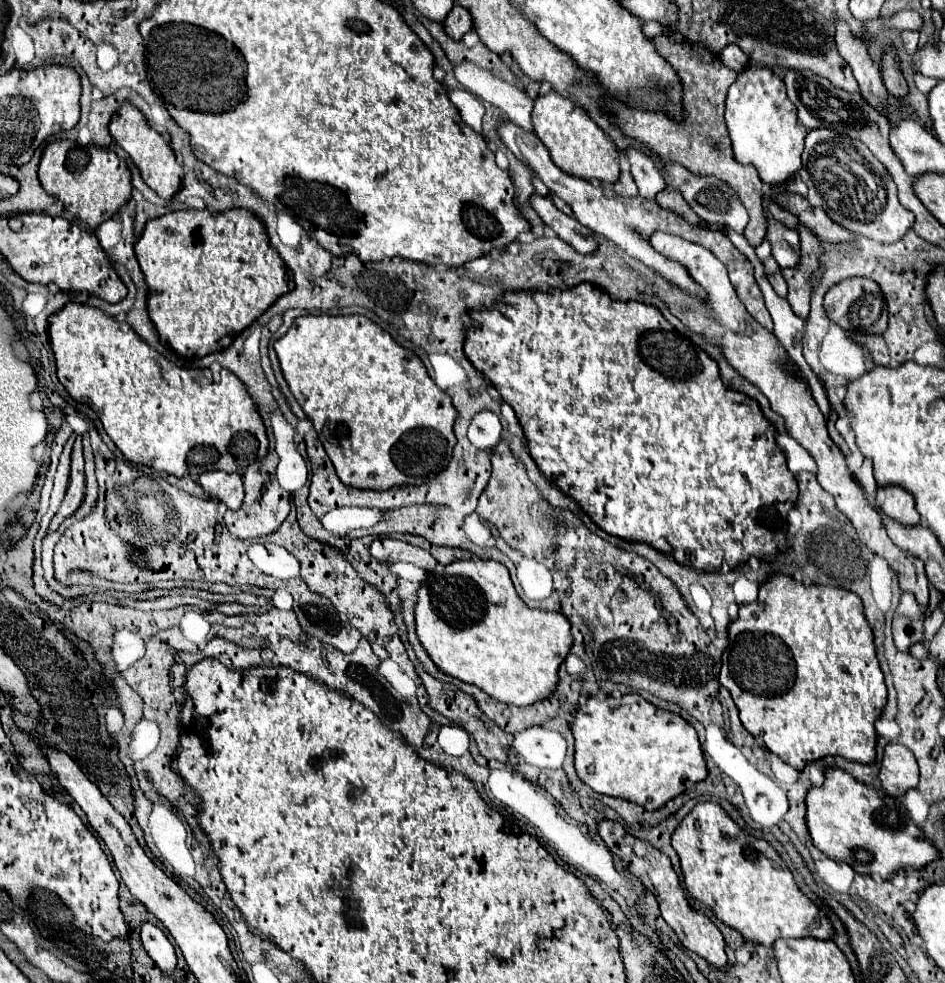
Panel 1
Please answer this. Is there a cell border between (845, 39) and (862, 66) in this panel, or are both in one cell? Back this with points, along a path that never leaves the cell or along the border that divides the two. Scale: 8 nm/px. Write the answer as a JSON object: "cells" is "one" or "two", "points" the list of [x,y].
{"cells":"one","points":[[851,53]]}

